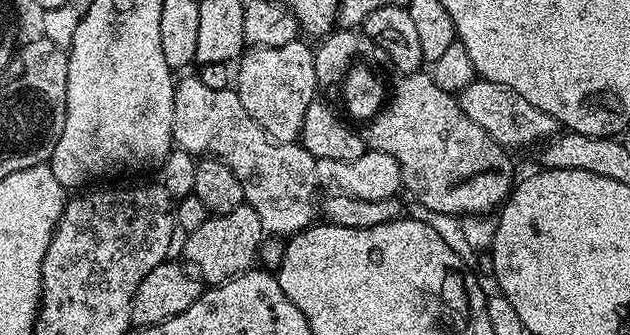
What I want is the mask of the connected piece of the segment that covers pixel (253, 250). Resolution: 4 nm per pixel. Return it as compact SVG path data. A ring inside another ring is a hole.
M244 203L233 207L233 211L228 213L208 216L207 221L197 227L197 231L186 234L182 239L182 260L194 270L200 282L208 286L224 285L256 264L265 240L265 230L257 211Z

